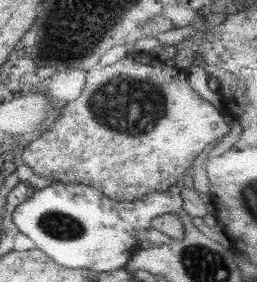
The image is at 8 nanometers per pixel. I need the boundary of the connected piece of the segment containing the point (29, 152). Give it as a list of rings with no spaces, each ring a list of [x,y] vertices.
[[[123,58],[111,66],[89,70],[81,96],[63,106],[59,116],[53,115],[51,125],[23,150],[21,160],[33,170],[33,174],[49,178],[51,182],[86,184],[111,200],[121,202],[143,199],[151,191],[165,191],[175,185],[199,152],[207,150],[211,147],[209,144],[217,143],[227,134],[227,124],[223,122],[227,116],[219,114],[209,102],[191,90],[183,70],[162,66],[151,68]]]

